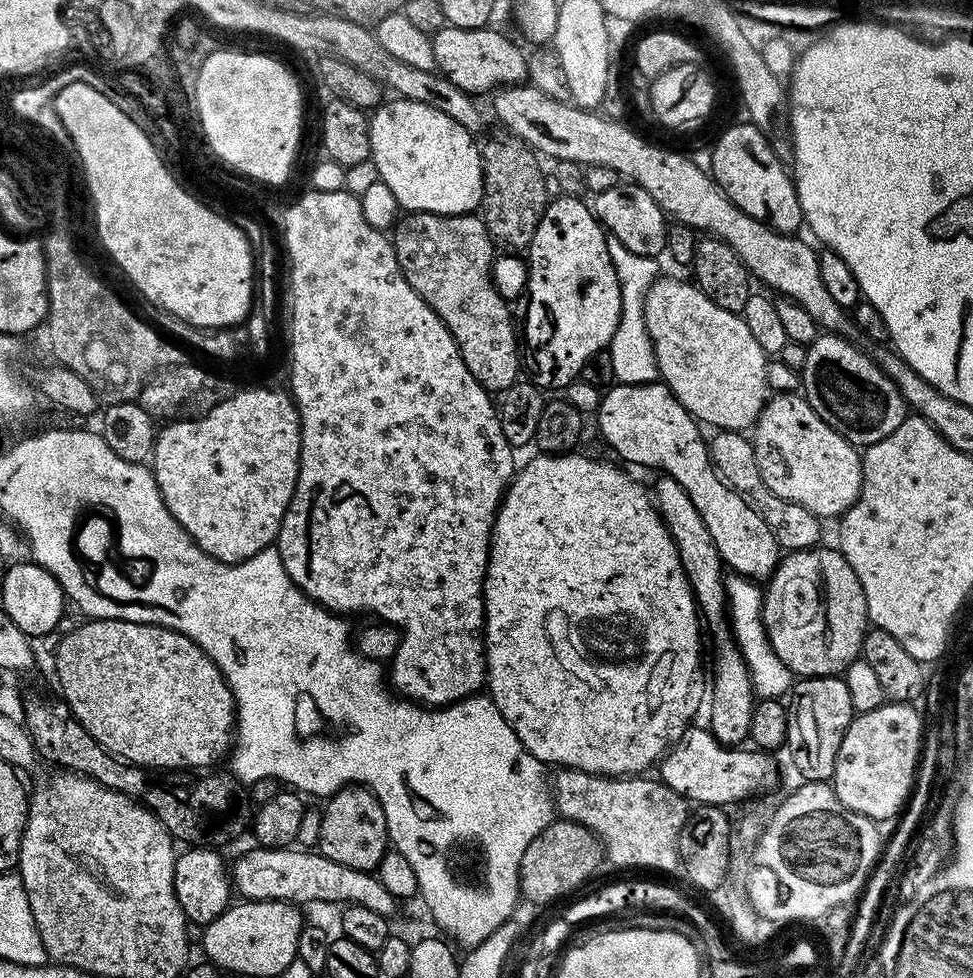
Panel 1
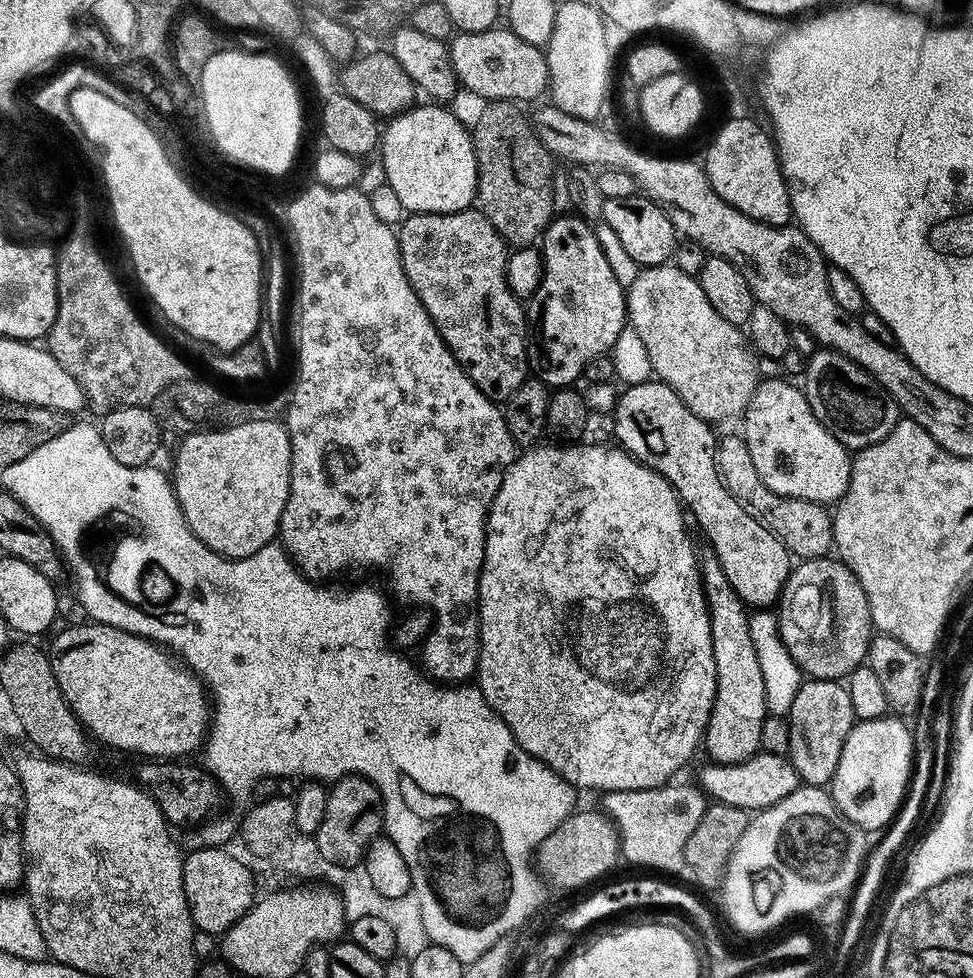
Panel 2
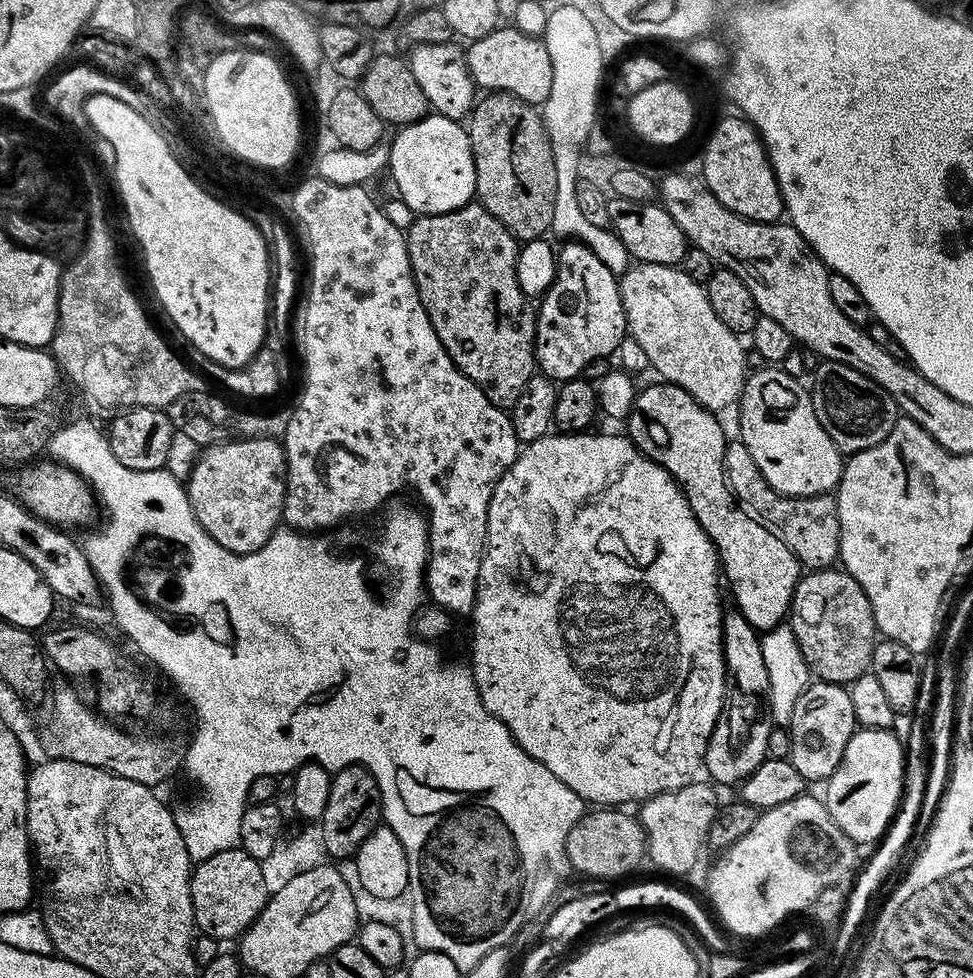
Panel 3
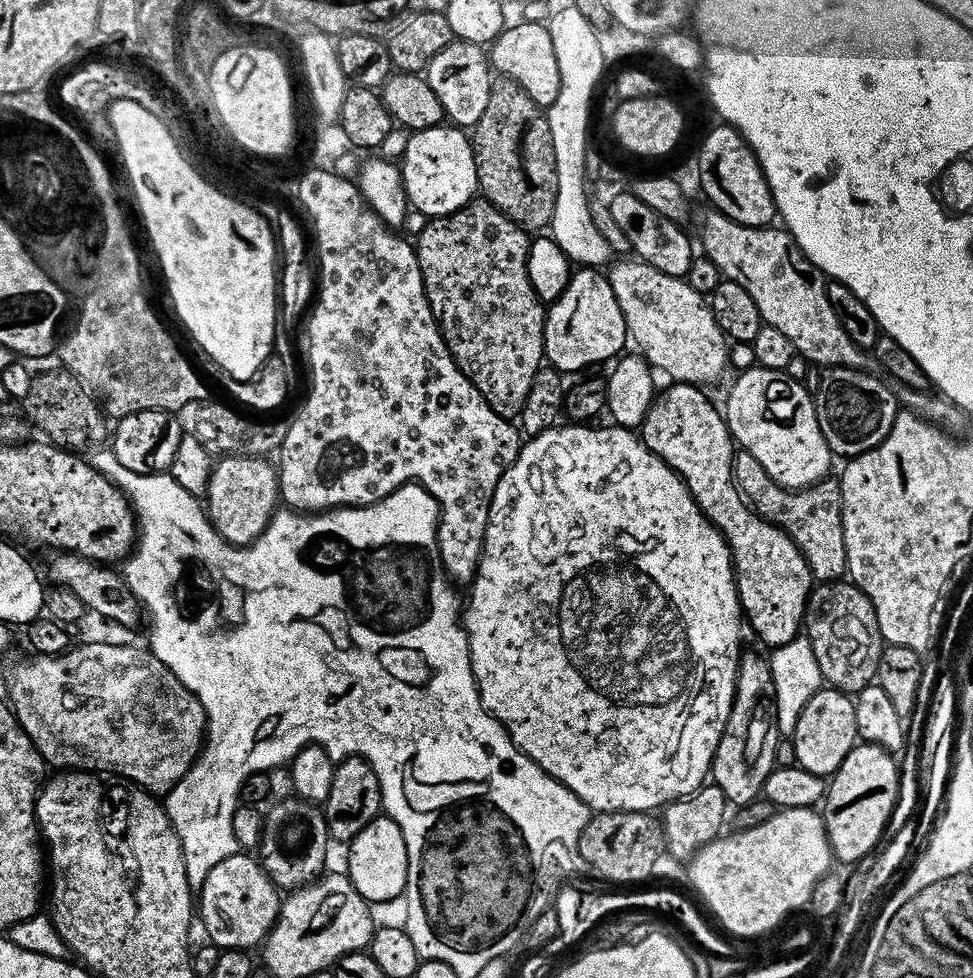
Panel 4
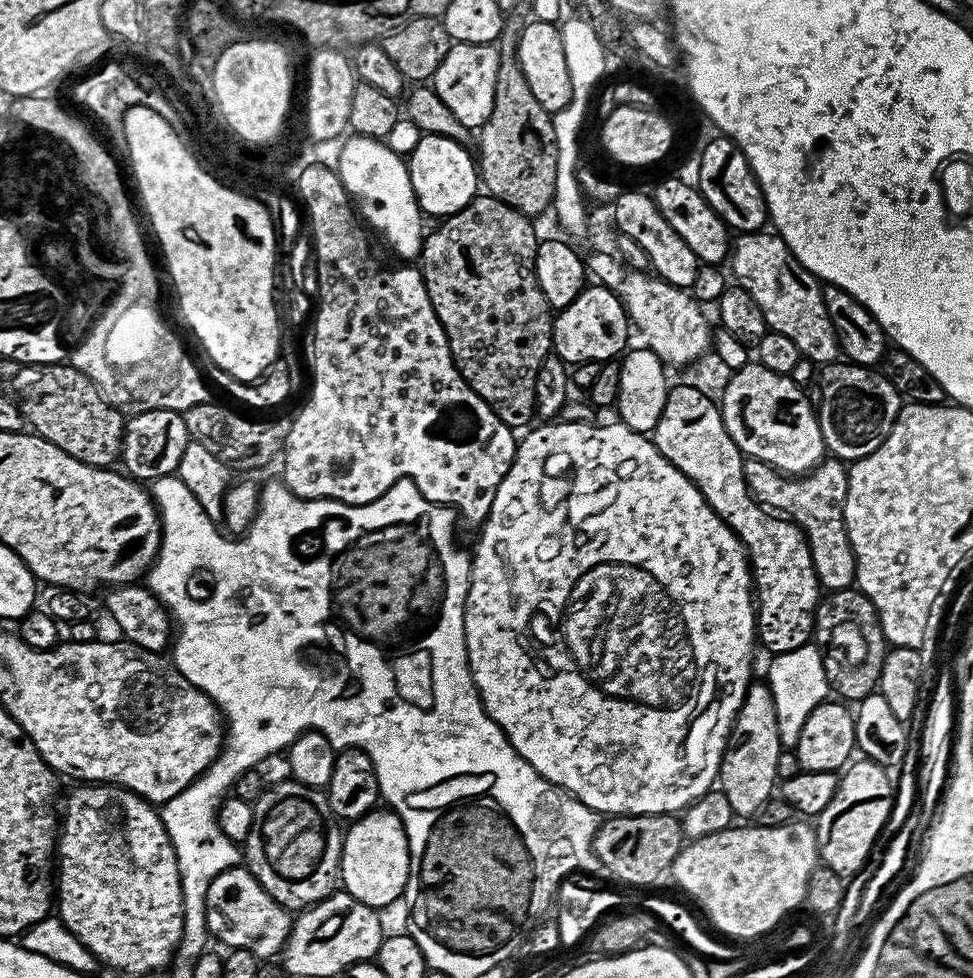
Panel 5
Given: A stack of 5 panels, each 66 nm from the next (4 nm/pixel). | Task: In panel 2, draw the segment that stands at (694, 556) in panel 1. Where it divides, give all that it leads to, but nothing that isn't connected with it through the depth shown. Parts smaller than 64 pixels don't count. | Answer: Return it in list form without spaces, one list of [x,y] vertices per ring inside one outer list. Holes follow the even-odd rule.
[[[710,550],[699,553],[700,581],[708,603],[716,693],[710,710],[708,724],[704,728],[703,751],[708,751],[713,761],[721,764],[741,764],[761,751],[762,726],[770,715],[766,698],[766,678],[762,678],[762,665],[758,663],[758,650],[754,650],[754,638],[750,634],[750,609],[730,586],[722,571],[722,562]]]

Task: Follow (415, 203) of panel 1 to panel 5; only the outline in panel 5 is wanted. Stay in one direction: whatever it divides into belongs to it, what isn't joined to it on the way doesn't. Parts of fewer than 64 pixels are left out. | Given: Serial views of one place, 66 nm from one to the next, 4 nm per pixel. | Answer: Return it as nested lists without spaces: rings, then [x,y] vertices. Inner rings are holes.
[[[424,134],[407,157],[410,182],[422,213],[447,218],[478,195],[478,164],[462,145],[459,139]]]

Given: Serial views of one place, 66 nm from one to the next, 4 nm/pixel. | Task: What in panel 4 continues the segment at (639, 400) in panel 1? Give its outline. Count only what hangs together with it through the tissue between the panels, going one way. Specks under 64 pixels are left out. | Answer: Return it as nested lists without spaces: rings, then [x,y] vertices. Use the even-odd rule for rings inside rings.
[[[669,383],[664,393],[653,399],[648,413],[639,426],[638,435],[645,446],[662,462],[666,462],[683,480],[684,485],[696,500],[702,514],[724,535],[728,549],[732,555],[732,567],[736,573],[736,592],[740,595],[740,610],[743,619],[756,631],[756,636],[769,649],[782,646],[786,642],[797,639],[800,623],[804,620],[804,611],[808,608],[808,595],[812,592],[814,577],[810,566],[806,566],[806,558],[794,546],[794,542],[778,526],[763,520],[757,512],[748,507],[736,483],[732,481],[732,458],[734,441],[728,430],[728,422],[721,409],[715,408],[708,401],[703,387],[694,384]]]

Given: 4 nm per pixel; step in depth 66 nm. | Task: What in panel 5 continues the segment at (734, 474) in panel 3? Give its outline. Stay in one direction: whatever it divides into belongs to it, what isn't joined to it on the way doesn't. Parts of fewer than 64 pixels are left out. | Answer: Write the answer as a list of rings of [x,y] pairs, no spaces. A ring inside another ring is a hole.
[[[745,459],[744,481],[748,494],[757,504],[783,519],[791,520],[804,532],[812,565],[821,589],[840,592],[852,588],[856,578],[856,555],[844,521],[844,499],[848,489],[845,461],[821,459],[815,468],[803,474],[785,474],[764,460]]]

